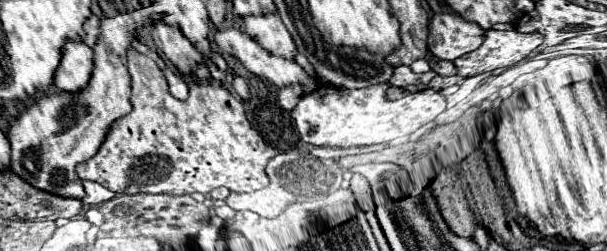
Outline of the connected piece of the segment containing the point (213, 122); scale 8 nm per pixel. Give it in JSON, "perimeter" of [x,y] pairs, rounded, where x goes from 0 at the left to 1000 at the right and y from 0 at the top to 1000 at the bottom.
{"perimeter":[[[214,195],[214,203],[211,203],[211,275],[214,275],[214,299],[217,299],[217,426],[221,426],[221,434],[217,434],[217,450],[211,450],[208,466],[191,474],[191,482],[181,498],[181,522],[178,522],[171,570],[165,578],[161,610],[158,610],[152,633],[145,633],[142,649],[132,649],[132,657],[125,665],[125,689],[129,689],[132,713],[158,721],[158,729],[171,737],[175,753],[181,753],[181,761],[188,761],[188,769],[211,769],[211,777],[217,777],[217,769],[316,777],[316,769],[323,769],[323,761],[329,761],[329,769],[339,777],[339,769],[346,769],[346,761],[356,753],[356,745],[376,745],[379,761],[389,761],[389,769],[412,769],[412,761],[422,761],[422,753],[432,753],[432,745],[442,737],[442,697],[438,697],[435,673],[438,673],[438,649],[455,618],[455,602],[451,602],[445,578],[435,570],[435,554],[428,546],[428,530],[425,530],[422,514],[415,514],[412,482],[405,474],[405,450],[402,450],[399,410],[389,402],[366,339],[329,331],[329,323],[316,315],[316,323],[310,331],[310,347],[313,347],[313,386],[310,386],[306,402],[293,402],[293,394],[287,394],[287,386],[280,378],[280,363],[277,363],[277,323],[273,323],[273,307],[270,307],[267,275],[264,275],[247,227],[231,219],[227,203]]]}

